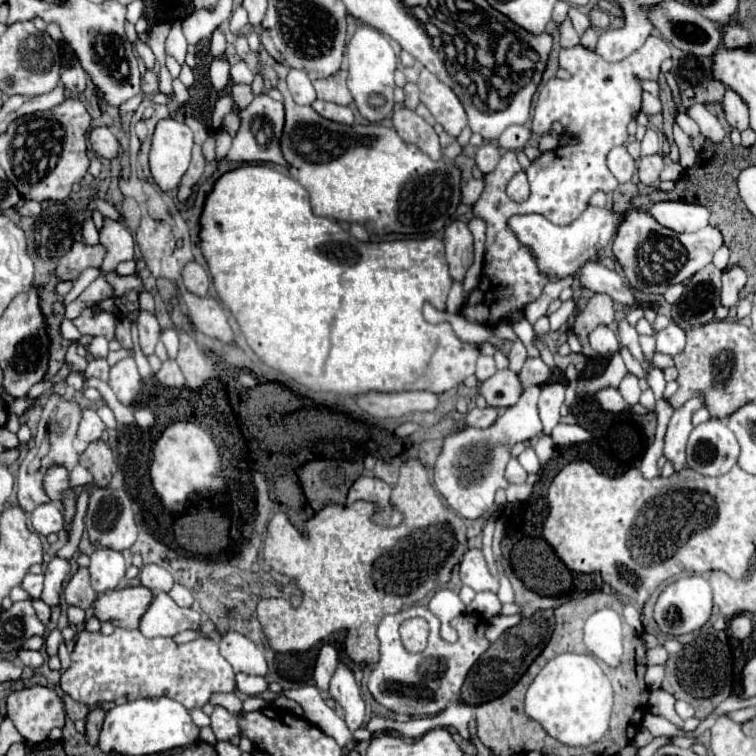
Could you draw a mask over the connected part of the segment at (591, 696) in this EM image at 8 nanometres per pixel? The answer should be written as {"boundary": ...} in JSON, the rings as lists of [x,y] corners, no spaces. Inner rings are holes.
{"boundary":[[[559,654],[553,660],[549,660],[541,672],[535,676],[531,686],[525,694],[525,712],[531,720],[539,722],[545,732],[559,742],[567,746],[591,746],[595,744],[609,726],[609,716],[613,708],[613,690],[609,684],[609,678],[605,676],[603,668],[597,664],[597,660],[589,654]]]}

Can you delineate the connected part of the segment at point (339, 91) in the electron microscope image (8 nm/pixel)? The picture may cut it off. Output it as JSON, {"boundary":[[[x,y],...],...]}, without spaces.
{"boundary":[[[337,70],[333,76],[323,78],[323,80],[315,80],[313,82],[315,90],[317,90],[317,98],[325,100],[325,102],[335,102],[335,104],[351,104],[351,92],[347,90],[347,72],[345,70]]]}

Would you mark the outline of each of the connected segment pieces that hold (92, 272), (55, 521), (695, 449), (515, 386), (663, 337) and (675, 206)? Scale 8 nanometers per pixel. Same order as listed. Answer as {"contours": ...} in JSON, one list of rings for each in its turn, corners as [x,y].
{"contours":[[[[87,268],[81,276],[79,276],[79,280],[73,284],[73,288],[65,294],[65,298],[63,298],[63,304],[67,306],[67,304],[71,304],[73,300],[77,300],[77,296],[97,278],[101,274],[101,270],[97,270],[97,268]]],[[[47,502],[47,504],[37,506],[31,512],[31,524],[33,524],[35,532],[41,536],[47,536],[51,532],[61,532],[63,530],[63,514],[53,502]]],[[[713,418],[693,428],[687,442],[687,468],[703,476],[729,472],[739,458],[739,444],[725,422]]],[[[499,370],[495,376],[479,384],[477,394],[487,400],[487,406],[495,408],[509,408],[521,396],[521,382],[519,376],[511,370]]],[[[669,324],[665,330],[655,334],[657,338],[657,352],[675,356],[685,348],[685,332],[677,328],[677,324]]],[[[657,202],[649,208],[649,214],[675,232],[697,232],[709,224],[709,210],[699,204]]]]}

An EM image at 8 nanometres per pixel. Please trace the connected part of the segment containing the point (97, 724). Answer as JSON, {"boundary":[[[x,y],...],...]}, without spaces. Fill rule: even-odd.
{"boundary":[[[95,708],[89,712],[87,716],[87,742],[91,746],[97,746],[97,740],[99,740],[99,732],[101,732],[101,726],[103,726],[103,718],[105,718],[105,710],[103,708]]]}

